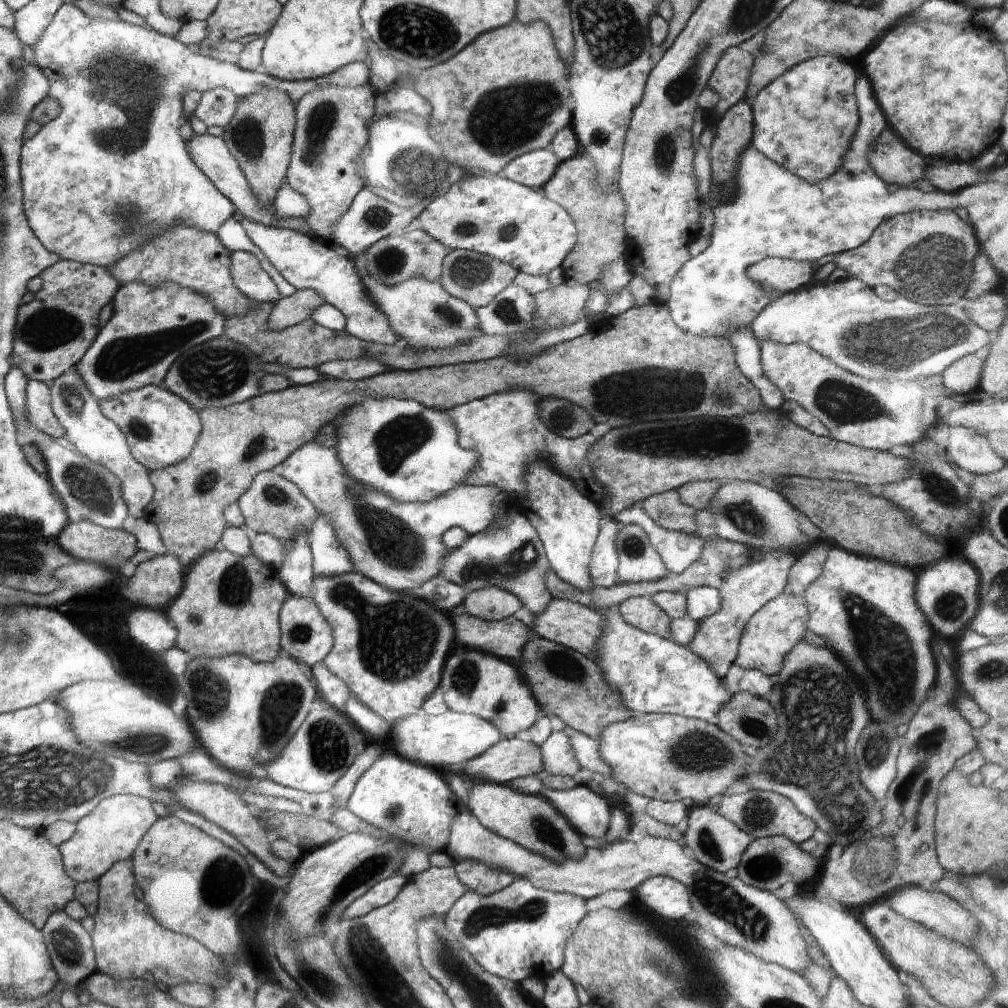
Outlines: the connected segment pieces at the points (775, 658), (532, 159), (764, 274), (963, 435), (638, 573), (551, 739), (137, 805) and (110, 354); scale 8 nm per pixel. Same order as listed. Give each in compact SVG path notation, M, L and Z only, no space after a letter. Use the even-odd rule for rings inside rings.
M785 590L780 596L764 604L748 620L740 637L735 664L742 670L760 670L762 674L769 676L779 674L784 656L806 635L808 620L810 620L810 614L808 614L804 596L794 596L790 591Z
M550 149L534 150L506 164L499 175L530 188L542 188L556 172L561 161Z
M770 257L754 266L748 266L748 276L768 288L789 293L811 282L811 277L819 269L814 263Z
M950 428L950 446L945 454L949 461L956 467L970 472L970 474L984 475L998 472L1004 468L1006 461L1000 460L994 450L988 446L984 436L968 428ZM952 458L952 460L950 460Z
M638 524L622 525L616 536L617 575L620 583L634 584L664 577L667 568Z
M564 730L552 732L539 747L542 750L543 772L573 778L580 770L576 752L572 750L572 740Z
M119 794L104 799L86 818L79 820L78 830L70 840L59 845L66 871L77 884L98 881L114 862L131 860L136 845L152 828L159 815L156 805L143 796Z
M144 282L122 284L116 291L114 314L106 326L99 330L98 338L87 354L75 365L76 370L84 379L84 384L91 389L97 401L110 399L128 390L138 390L150 384L162 386L164 377L176 358L188 349L204 344L206 341L221 338L224 335L225 319L220 312L216 312L214 304L208 302L204 296L182 288L176 284L156 284L156 288Z

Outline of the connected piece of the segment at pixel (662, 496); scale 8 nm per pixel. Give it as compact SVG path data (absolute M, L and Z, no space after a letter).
M677 490L655 494L641 504L646 514L664 530L684 532L688 536L700 536L705 530L696 522L700 510L684 504Z

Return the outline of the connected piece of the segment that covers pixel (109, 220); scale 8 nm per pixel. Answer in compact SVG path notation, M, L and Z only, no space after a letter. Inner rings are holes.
M63 3L59 8L58 14L52 19L51 26L47 28L43 39L38 44L31 46L34 50L34 63L42 70L44 76L50 82L49 96L56 98L62 104L62 112L56 120L51 120L48 124L42 125L38 133L23 141L22 148L22 190L23 190L23 207L26 209L27 220L35 231L35 235L39 240L52 252L56 253L60 259L68 259L79 263L90 263L96 266L114 266L120 264L120 260L124 260L124 256L128 256L130 252L136 252L138 248L144 248L144 244L148 244L150 238L154 238L158 232L170 230L174 226L190 226L190 228L198 228L204 232L212 232L218 234L218 228L232 218L236 212L236 206L230 202L217 188L208 180L208 177L192 162L192 157L186 150L186 143L180 136L180 126L182 126L183 118L183 102L184 94L190 90L198 90L198 92L206 92L214 90L214 88L226 88L230 92L236 94L238 100L256 94L262 88L268 90L282 90L286 92L294 106L308 92L316 90L318 86L337 86L337 87L360 87L368 84L370 80L369 65L367 62L348 62L344 66L340 66L338 70L320 76L320 78L312 78L312 80L296 80L285 81L266 74L263 71L248 71L236 65L215 59L209 54L194 53L188 47L184 46L179 40L174 40L171 36L157 33L142 26L128 24L122 19L118 20L100 20L100 18L92 18L78 8L78 6L70 3ZM128 218L132 220L134 230L128 228Z

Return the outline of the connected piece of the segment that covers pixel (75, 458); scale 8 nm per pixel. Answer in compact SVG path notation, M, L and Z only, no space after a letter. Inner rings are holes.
M12 366L6 376L7 399L10 401L11 412L14 414L15 426L19 429L21 441L34 444L42 452L42 456L46 460L46 468L48 468L48 478L52 480L52 484L56 484L56 492L60 492L60 496L64 496L64 504L68 504L68 516L72 516L72 522L74 520L90 520L92 524L100 524L102 528L123 530L124 518L128 516L128 508L122 498L118 478L112 472L108 472L102 464L96 464L90 458L63 447L58 442L54 442L50 435L40 432L30 422L26 422L24 402L26 402L25 388L28 381L28 376L18 366Z

